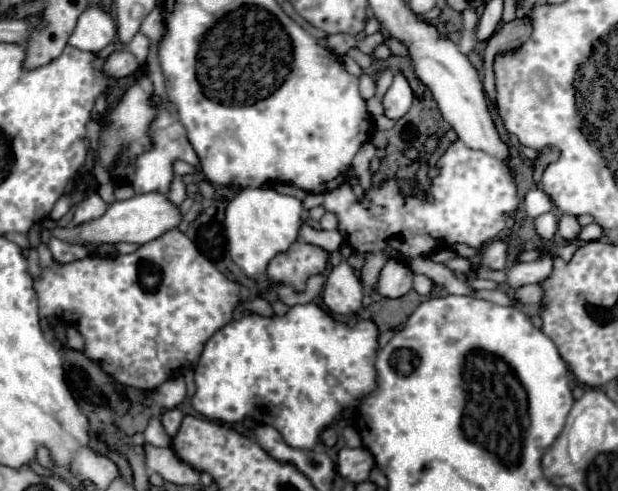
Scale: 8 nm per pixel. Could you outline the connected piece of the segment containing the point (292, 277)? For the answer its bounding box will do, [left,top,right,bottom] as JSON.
[268,242,328,290]

